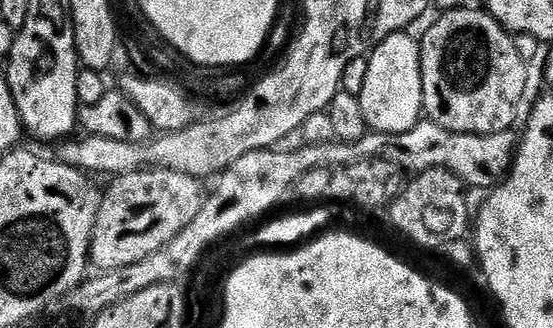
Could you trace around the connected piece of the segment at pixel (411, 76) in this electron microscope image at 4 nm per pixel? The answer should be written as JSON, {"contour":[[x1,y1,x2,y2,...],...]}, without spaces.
{"contour":[[393,31,371,50,368,57,366,83,358,94,362,115,366,115,369,130,378,133,410,131,424,113,422,99,422,71,420,70,420,43,408,31]]}

